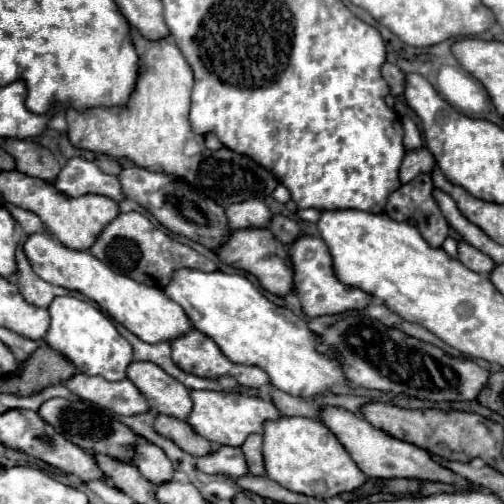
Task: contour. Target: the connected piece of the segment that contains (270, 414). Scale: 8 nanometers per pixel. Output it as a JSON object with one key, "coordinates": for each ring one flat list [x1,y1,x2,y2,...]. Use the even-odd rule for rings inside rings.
{"coordinates":[[191,391,193,411,189,415,189,425,205,439,217,445,241,447,245,439,253,433,263,435,265,421,277,421,281,417,279,409,271,399,261,399,257,395,241,395,241,393,221,393,221,391]]}

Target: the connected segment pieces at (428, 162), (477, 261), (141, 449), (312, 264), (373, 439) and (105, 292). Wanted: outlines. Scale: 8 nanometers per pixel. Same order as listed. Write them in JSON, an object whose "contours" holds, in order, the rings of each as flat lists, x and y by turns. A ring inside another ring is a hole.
{"contours":[[[425,147,421,151,411,151,405,155,405,159,401,163,399,179,401,179,401,183,409,183,419,173,431,173,433,165,435,165,435,159]],[[465,241,459,243,459,261,471,271,481,273,481,275,489,275,495,269,495,261,489,255,477,251,475,247,469,247,469,243]],[[141,439,135,449,135,467,145,479,155,485,173,481,173,463,169,463,169,457,159,447,153,447,153,443,145,439]],[[303,235,301,239,297,239,297,243,289,245,289,253,295,269,295,295,301,299,305,315,317,317,317,315,337,315,353,309,363,311,371,303,369,293,365,293,359,287,349,287,337,279,331,253,323,239]],[[325,407,319,413,319,421,325,423,337,435,337,439,343,443,347,453,353,457,357,467,367,477,373,477,373,479,395,479,395,477,419,479,419,481,447,483,447,485,457,487,457,475,451,469,443,467,441,463,433,461,433,457,425,449,413,447,411,443,393,439,391,435,385,435,385,431,375,429,361,415,353,415,345,409,339,409,339,407]],[[37,233,31,235,25,243,25,255,33,267,33,271,45,279,47,283,79,291,87,299,95,301,103,311,107,311,117,323,127,327,131,333,135,333,145,343,163,343,183,337,193,329,191,319,183,311,181,305,171,301,161,289,149,287,143,283,137,283,125,275,115,273,105,263,95,259,87,251,73,251,63,247,55,237]]]}

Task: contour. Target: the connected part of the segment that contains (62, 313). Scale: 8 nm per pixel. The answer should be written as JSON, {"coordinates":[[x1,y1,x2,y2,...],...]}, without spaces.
{"coordinates":[[57,297,49,305,51,327,45,335,47,345,57,353,65,355,79,373,85,375,101,375,107,381,127,379,127,367,133,363,133,347,125,337,119,335,109,315,97,309,95,303,79,299,79,297]]}

